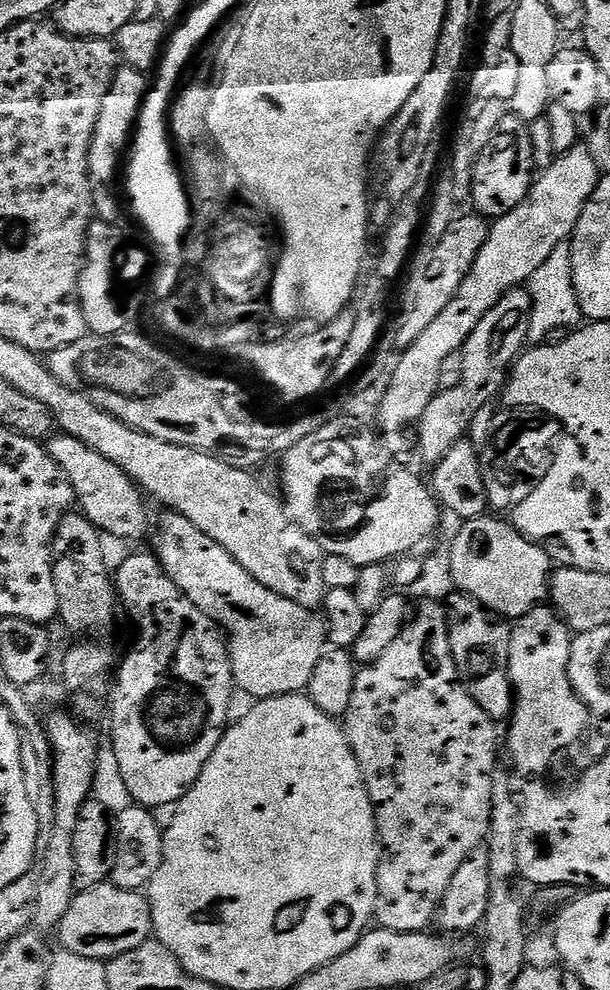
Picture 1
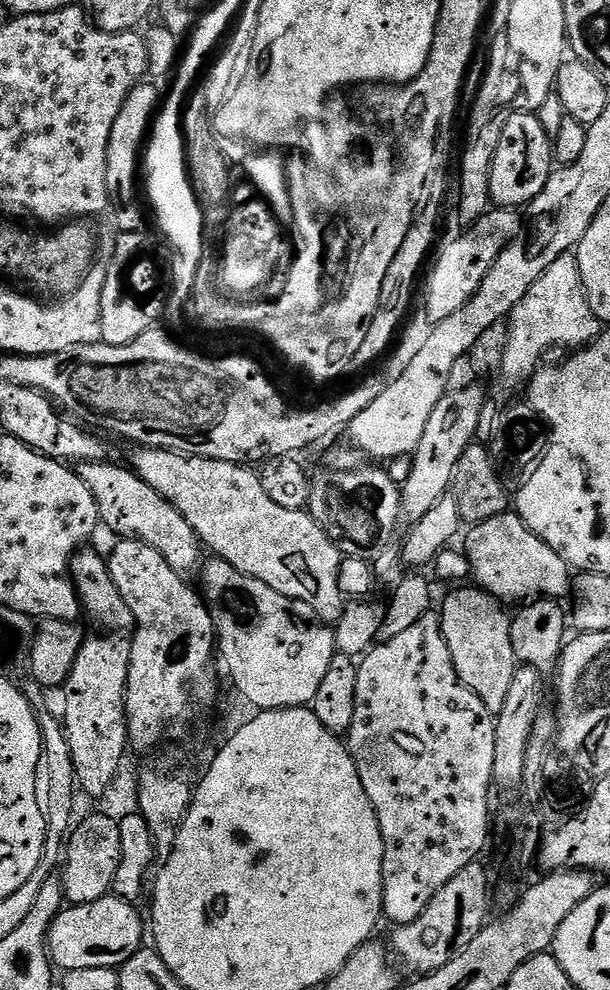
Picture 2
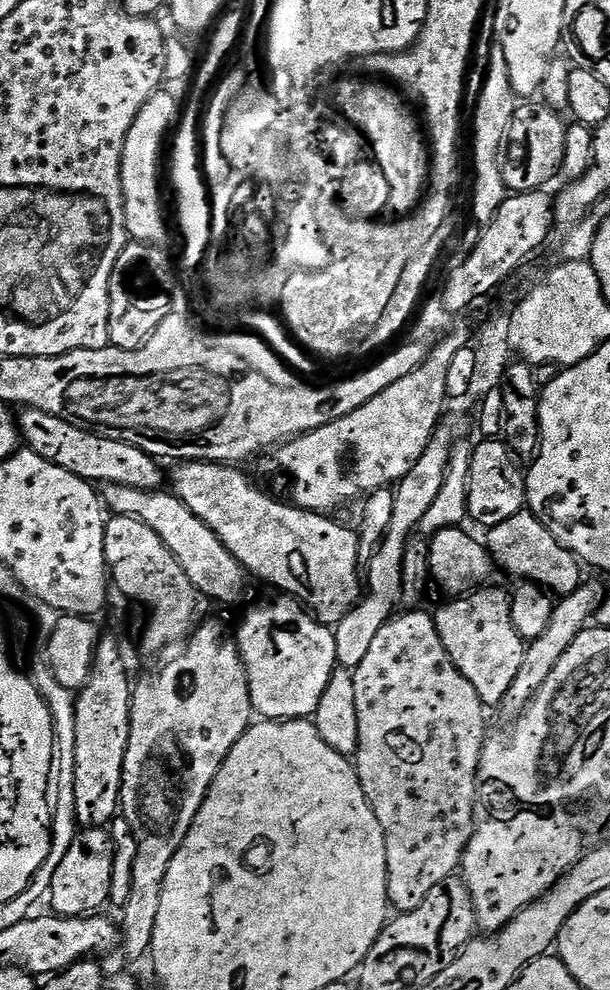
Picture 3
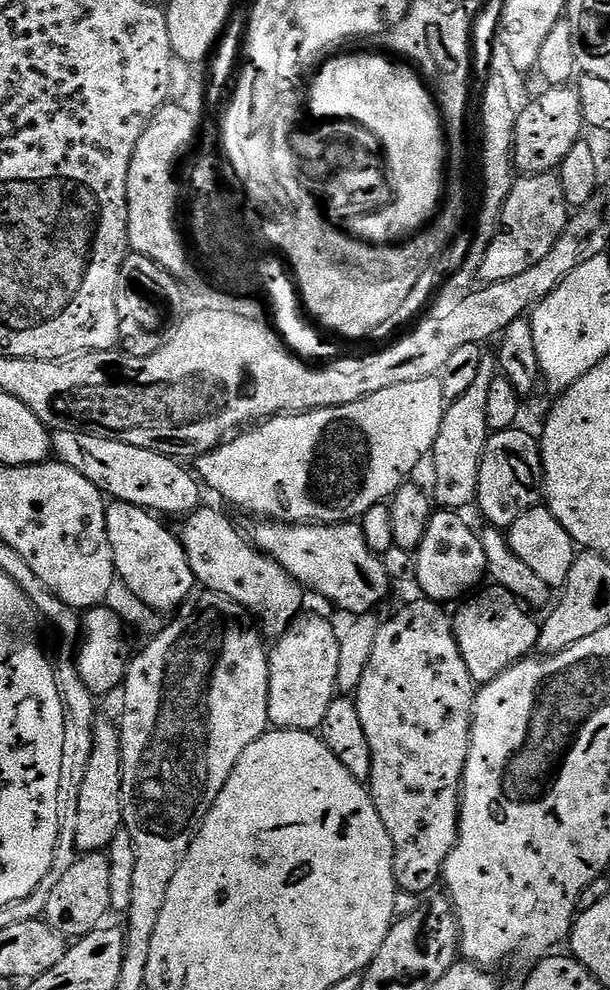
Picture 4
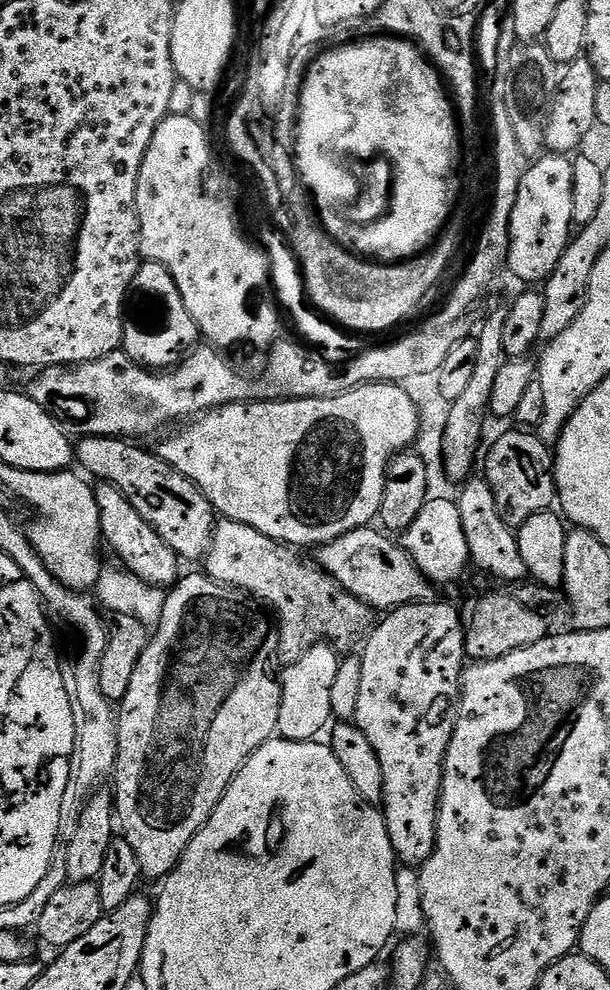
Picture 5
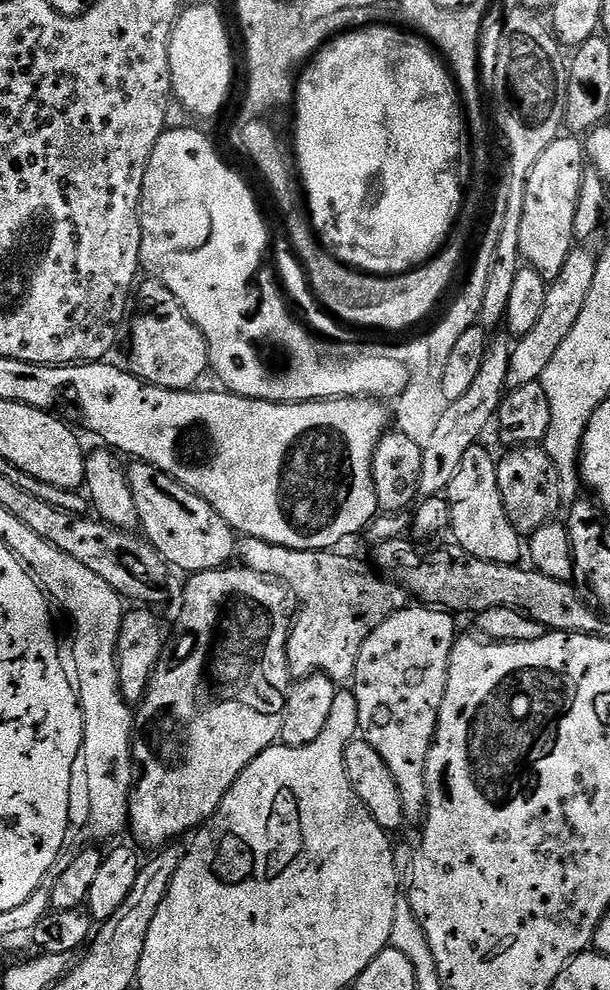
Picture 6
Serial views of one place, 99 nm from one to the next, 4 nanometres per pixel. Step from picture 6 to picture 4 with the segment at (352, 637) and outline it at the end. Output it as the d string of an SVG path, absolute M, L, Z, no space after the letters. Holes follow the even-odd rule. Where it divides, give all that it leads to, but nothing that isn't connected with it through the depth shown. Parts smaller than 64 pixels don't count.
M201 506L191 513L183 521L184 524L178 528L178 535L182 546L188 555L190 570L194 570L194 578L201 589L217 592L234 602L238 602L247 612L252 613L253 617L264 619L263 627L287 629L301 615L300 607L304 604L305 589L301 588L297 580L286 574L282 566L278 566L270 557L254 547L253 541L247 535L244 536L236 529L236 524L224 512L219 512L216 508Z

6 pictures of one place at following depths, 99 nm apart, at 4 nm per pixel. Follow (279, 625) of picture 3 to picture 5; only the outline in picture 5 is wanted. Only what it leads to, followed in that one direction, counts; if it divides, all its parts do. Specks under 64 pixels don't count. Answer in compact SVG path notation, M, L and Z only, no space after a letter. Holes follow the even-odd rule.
M327 643L315 644L298 663L283 669L280 676L280 713L276 727L279 739L312 742L319 737L316 735L324 727L329 727L328 720L333 719L330 690L333 689L341 662L336 652L337 649Z

